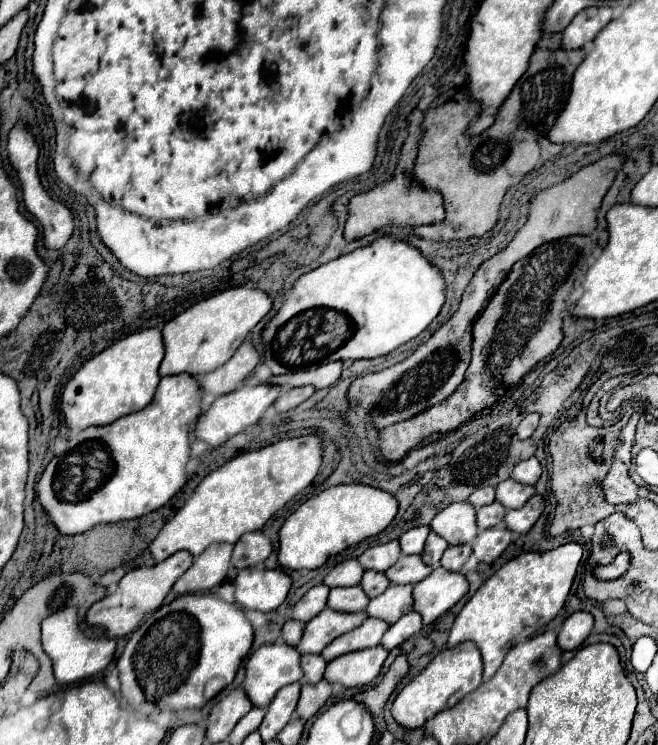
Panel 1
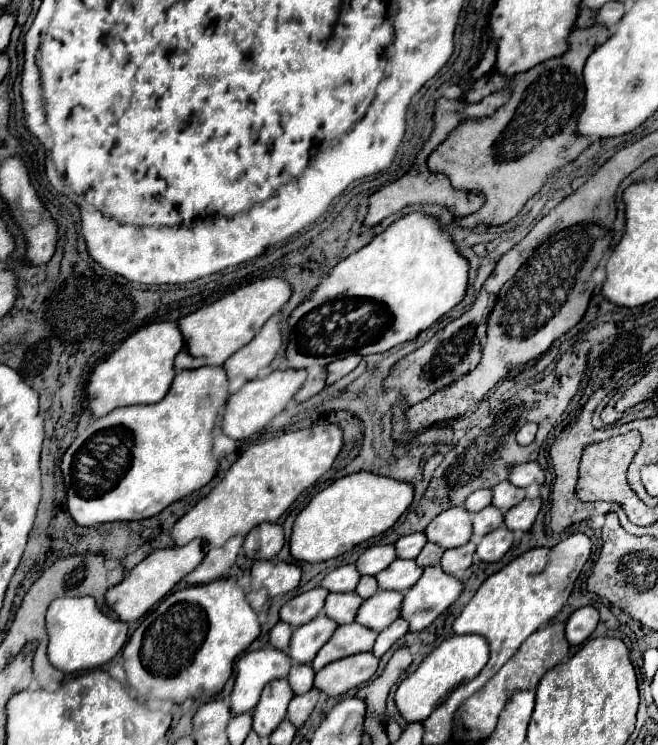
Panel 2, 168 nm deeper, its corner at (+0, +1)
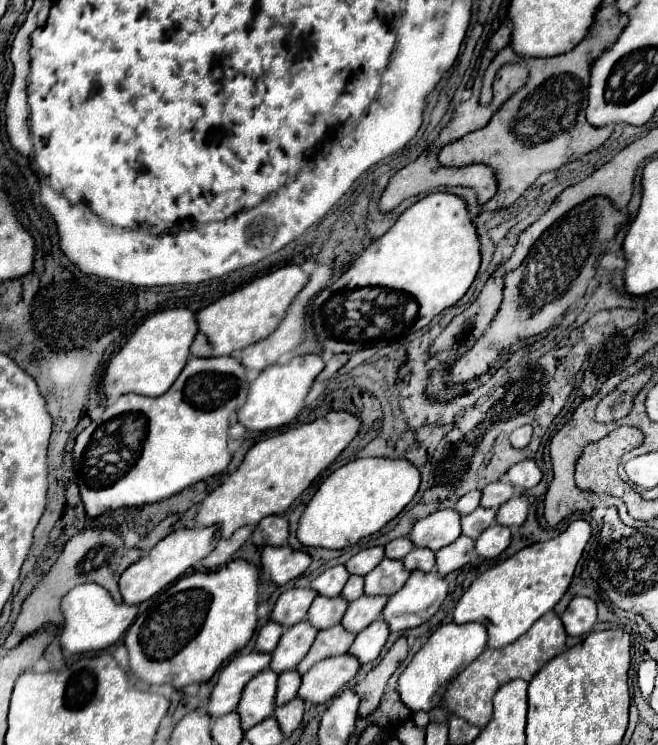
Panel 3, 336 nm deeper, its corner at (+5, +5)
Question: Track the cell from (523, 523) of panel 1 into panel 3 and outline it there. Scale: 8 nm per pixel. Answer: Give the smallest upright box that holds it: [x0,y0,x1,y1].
[496,495,530,527]

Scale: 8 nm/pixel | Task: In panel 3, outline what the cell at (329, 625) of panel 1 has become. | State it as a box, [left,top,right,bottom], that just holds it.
[270,621,318,673]

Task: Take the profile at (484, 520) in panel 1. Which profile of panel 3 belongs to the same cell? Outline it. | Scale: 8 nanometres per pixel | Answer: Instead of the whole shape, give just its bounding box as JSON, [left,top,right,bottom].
[462,507,496,539]

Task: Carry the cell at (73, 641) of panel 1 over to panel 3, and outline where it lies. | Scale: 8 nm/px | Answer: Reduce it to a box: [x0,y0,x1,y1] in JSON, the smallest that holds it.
[58,583,136,655]

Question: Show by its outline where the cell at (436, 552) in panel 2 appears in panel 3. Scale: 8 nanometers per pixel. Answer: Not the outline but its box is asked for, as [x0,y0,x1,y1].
[404,547,436,571]

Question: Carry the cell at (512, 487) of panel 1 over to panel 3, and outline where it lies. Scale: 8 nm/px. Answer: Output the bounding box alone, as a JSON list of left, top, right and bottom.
[480,479,514,509]

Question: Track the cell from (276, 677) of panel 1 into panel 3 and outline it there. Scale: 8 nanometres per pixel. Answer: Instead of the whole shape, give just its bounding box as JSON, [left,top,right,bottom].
[206,651,272,719]

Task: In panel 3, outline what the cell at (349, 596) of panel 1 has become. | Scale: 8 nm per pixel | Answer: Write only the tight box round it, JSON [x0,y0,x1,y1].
[308,595,348,629]

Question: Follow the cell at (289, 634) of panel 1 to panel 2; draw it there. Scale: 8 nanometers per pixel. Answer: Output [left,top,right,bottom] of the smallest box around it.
[269,621,293,651]

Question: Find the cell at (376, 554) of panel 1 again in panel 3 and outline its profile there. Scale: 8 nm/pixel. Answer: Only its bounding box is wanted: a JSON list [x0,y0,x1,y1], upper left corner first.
[346,545,384,575]

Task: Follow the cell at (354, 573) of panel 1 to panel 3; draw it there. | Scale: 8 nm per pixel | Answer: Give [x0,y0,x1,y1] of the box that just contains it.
[312,565,350,597]

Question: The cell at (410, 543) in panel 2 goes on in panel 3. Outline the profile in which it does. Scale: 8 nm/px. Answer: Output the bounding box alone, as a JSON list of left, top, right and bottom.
[386,537,414,559]

